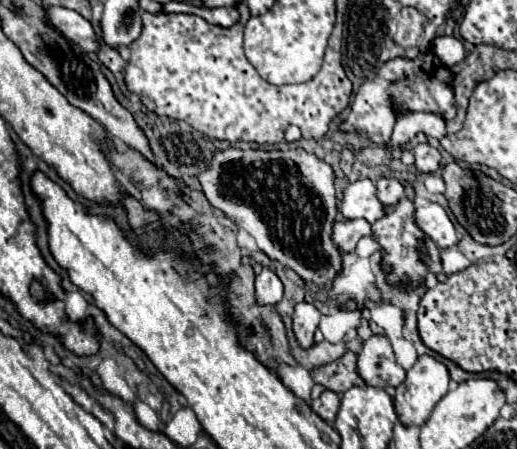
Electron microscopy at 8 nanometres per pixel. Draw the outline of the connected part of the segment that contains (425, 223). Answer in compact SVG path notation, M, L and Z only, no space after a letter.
M427 204L427 206L419 206L415 210L415 224L427 234L431 236L431 240L439 246L439 248L451 248L457 244L457 230L453 226L453 222L449 220L447 212L439 206L439 204Z

